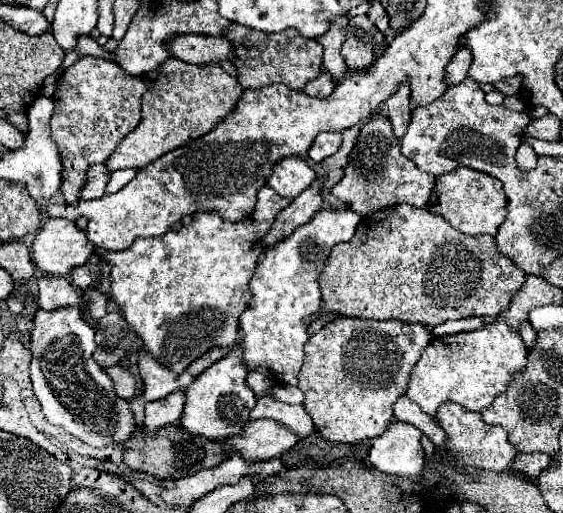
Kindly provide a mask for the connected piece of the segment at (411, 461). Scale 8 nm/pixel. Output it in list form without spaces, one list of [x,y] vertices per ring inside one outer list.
[[[391,423],[389,429],[371,441],[369,461],[383,473],[395,473],[417,481],[425,463],[421,433],[407,423]]]

